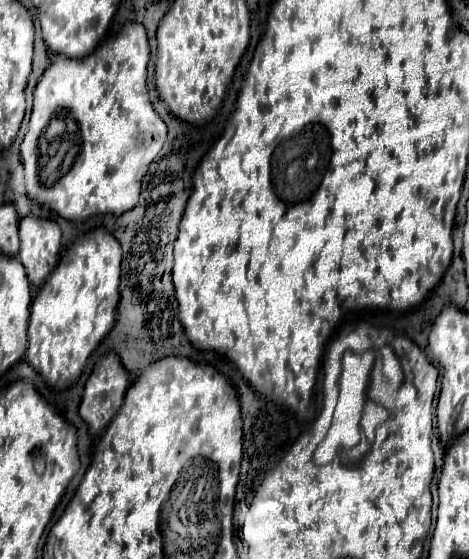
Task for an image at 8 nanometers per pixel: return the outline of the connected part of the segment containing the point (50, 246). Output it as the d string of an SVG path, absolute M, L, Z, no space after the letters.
M26 216L20 220L20 250L18 258L34 286L44 280L58 264L60 226L48 218Z

